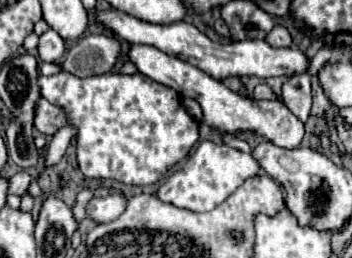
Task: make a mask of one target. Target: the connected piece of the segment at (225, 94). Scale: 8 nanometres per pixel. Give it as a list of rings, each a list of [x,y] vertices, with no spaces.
[[[132,46],[128,52],[128,58],[136,64],[140,74],[170,86],[178,90],[182,96],[196,100],[202,106],[204,112],[204,122],[220,132],[238,132],[238,130],[252,130],[256,134],[266,136],[272,144],[280,148],[294,150],[300,146],[302,136],[304,136],[304,124],[280,102],[280,100],[256,100],[256,98],[246,98],[238,92],[228,90],[220,80],[210,78],[196,66],[190,66],[188,62],[182,62],[180,58],[168,56],[162,50],[154,46]]]

